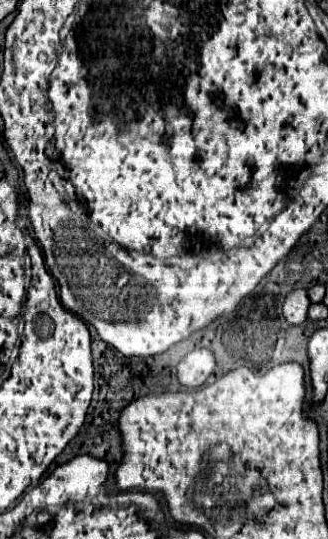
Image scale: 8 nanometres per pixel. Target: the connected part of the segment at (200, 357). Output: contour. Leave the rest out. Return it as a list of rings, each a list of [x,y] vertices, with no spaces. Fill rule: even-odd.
[[[198,348],[186,354],[184,360],[178,364],[178,380],[186,388],[198,388],[210,378],[210,374],[214,372],[214,366],[216,366],[216,358],[212,350]]]

